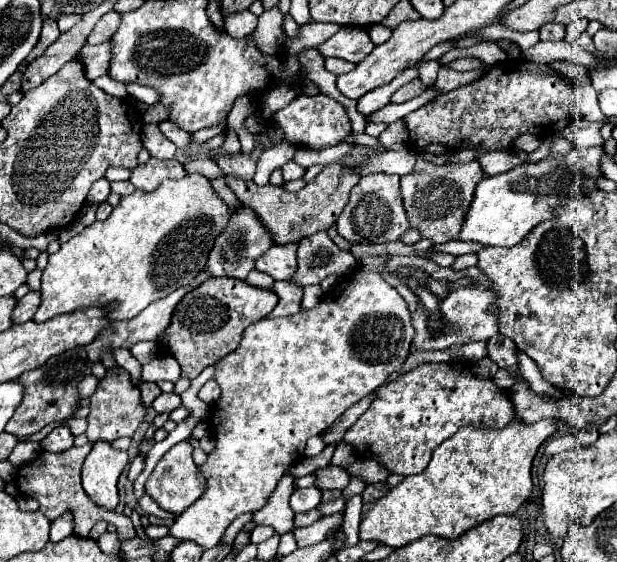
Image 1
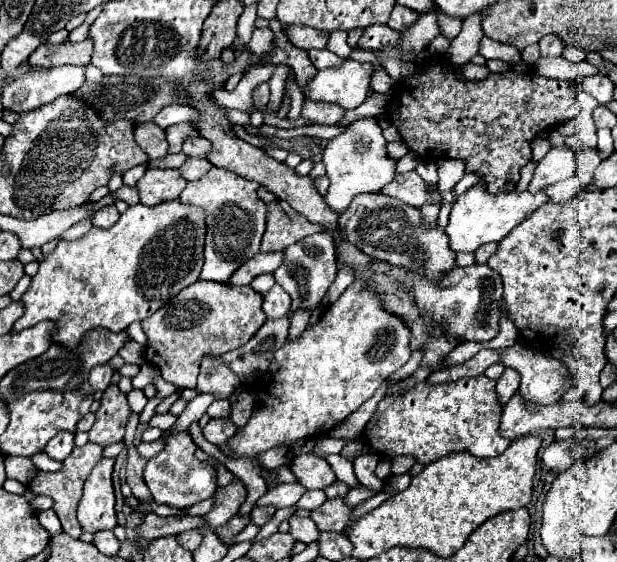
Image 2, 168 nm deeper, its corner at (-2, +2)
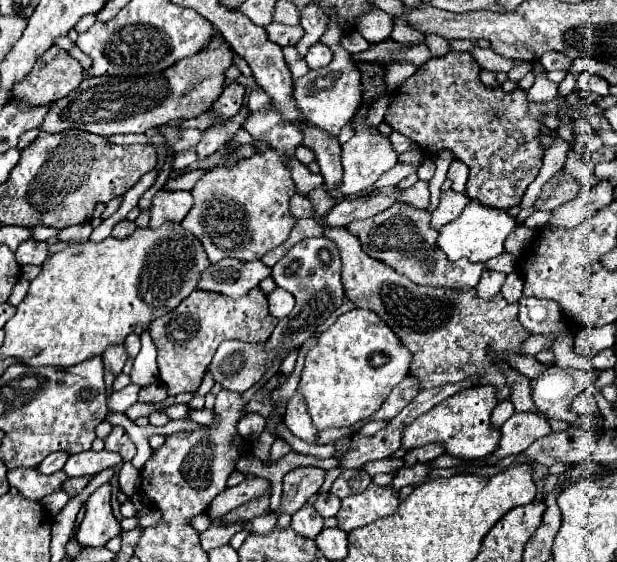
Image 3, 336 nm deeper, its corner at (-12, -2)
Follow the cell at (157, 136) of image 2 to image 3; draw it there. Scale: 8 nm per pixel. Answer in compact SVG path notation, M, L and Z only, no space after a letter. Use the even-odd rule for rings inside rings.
M119 134L108 137L109 142L118 145L148 144L150 138L146 134Z

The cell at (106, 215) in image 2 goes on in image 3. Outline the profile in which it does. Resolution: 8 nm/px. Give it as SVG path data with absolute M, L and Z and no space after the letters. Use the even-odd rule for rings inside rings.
M120 220L114 228L112 228L112 236L114 238L126 238L126 236L130 236L130 232L136 228L136 224L134 222L130 222L130 220Z

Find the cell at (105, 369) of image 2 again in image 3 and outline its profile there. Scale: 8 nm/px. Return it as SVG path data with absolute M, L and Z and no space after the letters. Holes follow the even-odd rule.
M122 344L120 346L112 346L112 348L108 348L104 352L104 366L106 366L108 372L118 376L118 374L122 374L122 366L124 366L126 358L128 358L128 354L126 354Z

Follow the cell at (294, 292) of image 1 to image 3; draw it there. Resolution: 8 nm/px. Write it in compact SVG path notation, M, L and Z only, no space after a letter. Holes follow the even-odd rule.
M278 288L276 292L268 294L268 302L270 302L270 314L276 318L284 318L292 312L294 308L294 298L290 292Z

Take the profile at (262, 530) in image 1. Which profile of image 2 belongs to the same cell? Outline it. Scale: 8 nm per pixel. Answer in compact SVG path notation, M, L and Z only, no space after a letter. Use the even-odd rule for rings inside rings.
M248 524L242 532L238 532L238 536L234 538L234 542L250 542L250 540L256 538L258 532L260 532L260 526L256 526L256 524Z

